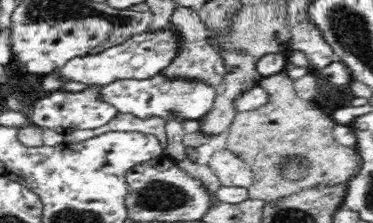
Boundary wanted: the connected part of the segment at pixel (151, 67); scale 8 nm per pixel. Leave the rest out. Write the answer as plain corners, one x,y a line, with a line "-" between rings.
172,27
158,33
143,33
132,36
122,44
116,44
112,48
106,48
94,55
78,56
71,58
59,70
60,74
69,80
82,82
85,85
93,85
100,88
106,84
112,84
115,80
136,79
146,80
158,75
165,69
179,51
179,36
174,33

